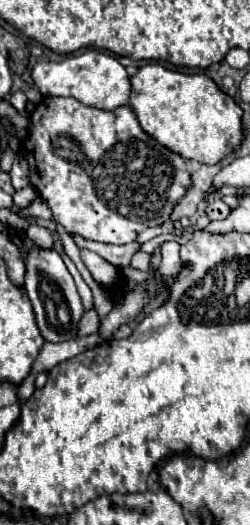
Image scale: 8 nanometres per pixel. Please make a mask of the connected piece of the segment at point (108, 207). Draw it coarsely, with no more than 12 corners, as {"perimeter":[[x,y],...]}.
{"perimeter":[[43,97],[19,153],[67,233],[163,225],[185,161],[129,105]]}

